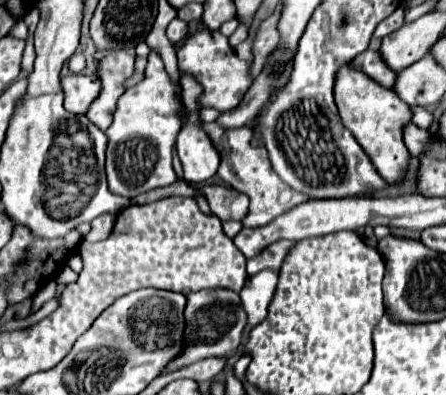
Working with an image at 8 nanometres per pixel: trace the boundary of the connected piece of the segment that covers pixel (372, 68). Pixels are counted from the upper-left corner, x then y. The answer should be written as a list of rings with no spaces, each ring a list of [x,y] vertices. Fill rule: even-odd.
[[[364,50],[362,54],[358,54],[354,60],[354,66],[358,66],[360,70],[364,70],[364,74],[368,74],[372,80],[376,80],[378,84],[386,86],[386,88],[392,88],[394,82],[396,82],[396,74],[394,70],[390,70],[386,66],[386,62],[382,60],[380,52],[374,52],[374,50]]]

